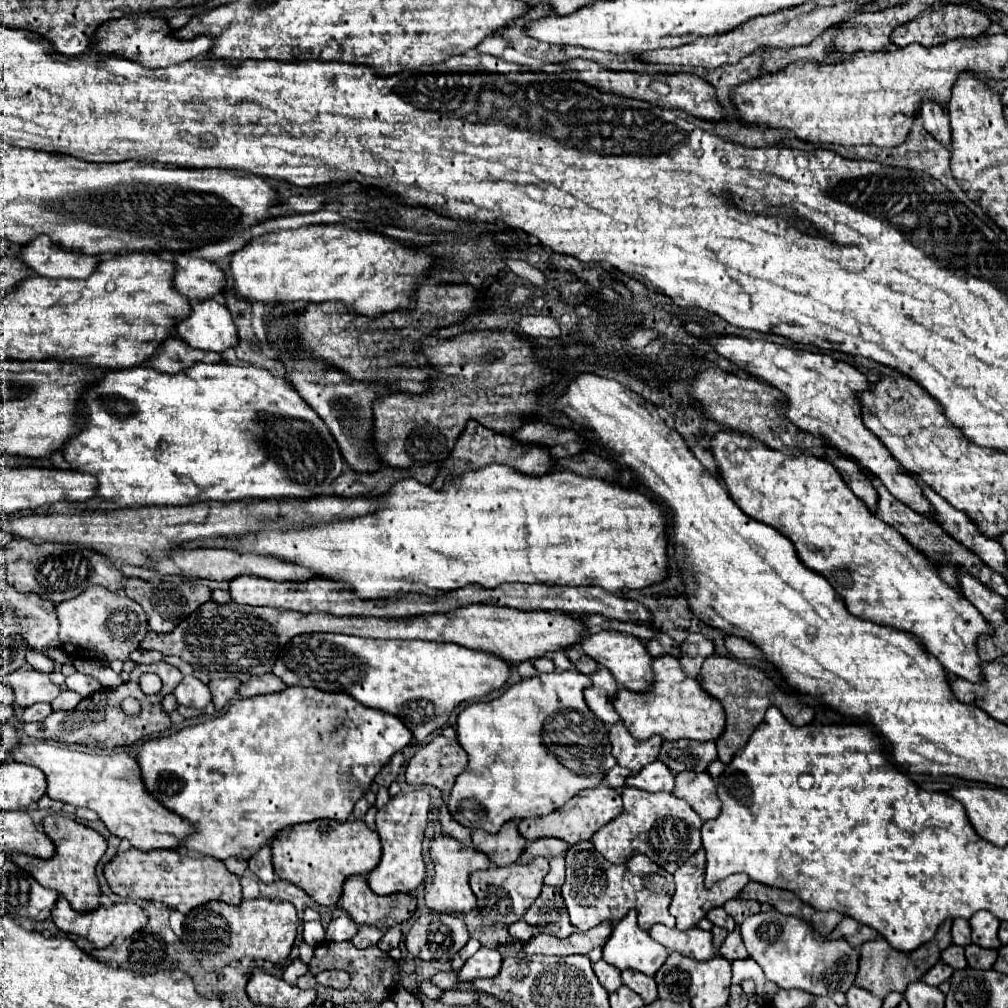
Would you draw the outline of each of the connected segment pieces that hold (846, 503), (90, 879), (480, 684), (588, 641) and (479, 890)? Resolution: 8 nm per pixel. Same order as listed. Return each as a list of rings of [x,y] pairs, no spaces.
[[[719,431],[711,437],[711,453],[719,465],[721,479],[731,499],[741,507],[741,511],[781,531],[795,545],[799,561],[829,579],[831,587],[843,597],[851,615],[907,631],[915,635],[949,673],[963,679],[979,679],[979,657],[975,643],[981,633],[991,633],[983,615],[963,597],[961,591],[947,587],[947,583],[943,583],[939,577],[939,569],[923,553],[911,547],[911,543],[903,539],[899,531],[871,513],[867,505],[847,487],[835,467],[813,453],[799,451],[795,455],[783,455],[759,439],[727,431]]]
[[[53,815],[53,817],[45,817],[43,819],[43,829],[45,833],[51,837],[51,841],[57,847],[57,855],[53,855],[51,859],[43,861],[37,857],[29,857],[29,855],[21,855],[15,853],[11,855],[11,859],[27,873],[31,873],[39,883],[43,883],[45,889],[53,889],[59,895],[63,895],[71,907],[79,913],[89,913],[93,909],[97,909],[99,897],[101,897],[101,887],[95,875],[95,867],[99,863],[99,859],[103,857],[103,853],[107,851],[107,841],[101,833],[97,833],[95,829],[71,819],[71,817],[61,817],[61,815]]]
[[[311,633],[297,635],[277,657],[273,673],[285,685],[301,685],[301,687],[317,687],[321,691],[339,691],[351,695],[365,707],[391,713],[399,717],[405,727],[413,733],[413,737],[423,743],[429,733],[443,727],[451,715],[451,711],[463,701],[475,701],[487,695],[493,689],[499,689],[509,677],[509,665],[505,659],[481,653],[473,649],[465,649],[455,643],[435,643],[435,641],[379,641],[379,639],[363,639],[351,635],[335,635],[335,633]]]
[[[597,631],[597,633],[589,633],[581,641],[581,649],[585,655],[595,659],[599,665],[607,667],[621,687],[631,689],[631,691],[647,691],[647,687],[651,685],[651,679],[653,679],[651,655],[647,653],[645,643],[641,643],[637,637],[625,635],[619,631]]]
[[[535,857],[531,863],[513,863],[509,867],[489,867],[485,871],[475,871],[471,875],[471,889],[477,897],[477,909],[485,925],[509,927],[511,923],[523,919],[525,911],[539,897],[543,889],[543,877],[549,871],[549,861],[545,857]]]

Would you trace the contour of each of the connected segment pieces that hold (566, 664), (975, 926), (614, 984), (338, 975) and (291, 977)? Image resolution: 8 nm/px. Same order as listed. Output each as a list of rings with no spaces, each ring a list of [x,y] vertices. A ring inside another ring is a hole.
[[[553,651],[553,653],[549,653],[547,657],[555,663],[557,671],[563,671],[563,669],[571,669],[571,667],[573,667],[573,665],[571,665],[571,661],[567,659],[565,651]]]
[[[977,911],[971,919],[971,929],[973,929],[973,943],[979,947],[987,947],[987,949],[999,949],[1001,943],[997,939],[997,931],[999,931],[999,919],[995,915],[991,915],[989,911]]]
[[[603,959],[597,961],[597,963],[593,963],[593,971],[595,971],[599,983],[601,983],[609,993],[617,991],[617,989],[623,985],[623,983],[621,983],[621,971],[615,969],[613,965],[609,965],[609,963],[603,961]]]
[[[330,970],[320,972],[315,976],[315,980],[319,984],[343,990],[350,984],[350,976],[343,970]]]
[[[295,959],[291,965],[287,965],[287,969],[285,969],[285,981],[289,981],[289,983],[295,983],[303,973],[307,973],[309,971],[309,967],[307,965],[301,965],[299,963],[299,959]]]

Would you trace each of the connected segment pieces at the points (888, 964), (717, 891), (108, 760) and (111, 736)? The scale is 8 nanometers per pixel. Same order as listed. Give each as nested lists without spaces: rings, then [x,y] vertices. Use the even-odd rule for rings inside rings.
[[[947,919],[947,921],[937,929],[935,937],[933,937],[929,943],[921,945],[919,949],[915,949],[915,951],[911,951],[911,953],[897,953],[897,951],[893,951],[893,949],[885,943],[883,937],[877,937],[877,939],[873,939],[873,941],[867,941],[867,943],[861,945],[861,961],[859,961],[859,973],[857,973],[855,985],[861,987],[861,989],[867,989],[869,993],[873,993],[873,995],[879,997],[879,999],[885,999],[885,997],[887,997],[889,993],[893,993],[893,991],[905,993],[907,985],[909,985],[911,981],[921,979],[921,977],[929,971],[929,967],[933,967],[933,965],[939,961],[941,951],[943,951],[947,945],[951,945],[951,943],[953,943],[953,941],[951,941],[951,919]]]
[[[695,853],[673,875],[675,877],[675,895],[671,899],[669,913],[677,919],[677,929],[691,929],[691,927],[695,927],[711,909],[723,907],[725,901],[735,899],[743,891],[743,887],[747,885],[747,881],[749,881],[747,875],[739,873],[739,875],[725,877],[723,881],[717,881],[711,889],[705,889],[703,887],[703,869],[701,869],[701,865],[703,865],[703,859],[697,861],[697,853]],[[697,867],[699,867],[699,871],[697,871]]]
[[[19,743],[11,749],[11,757],[19,763],[35,765],[47,777],[47,795],[51,799],[69,803],[73,807],[93,809],[105,827],[117,835],[131,841],[133,847],[149,851],[149,849],[175,849],[185,835],[193,831],[193,827],[167,811],[161,803],[147,795],[139,765],[125,751],[113,755],[91,755],[73,751],[67,745],[59,743]]]
[[[155,663],[153,673],[165,673],[165,691],[161,691],[157,697],[153,697],[153,701],[143,695],[141,713],[135,717],[123,713],[123,709],[121,709],[121,699],[127,697],[127,685],[123,685],[119,689],[101,689],[101,691],[85,697],[73,711],[53,711],[45,721],[21,723],[23,731],[35,739],[55,739],[61,743],[81,743],[81,745],[91,745],[91,747],[101,747],[101,749],[131,745],[141,737],[161,733],[171,727],[171,721],[161,707],[161,699],[175,689],[175,683],[179,683],[179,679],[183,675],[177,667],[167,665],[167,663]]]

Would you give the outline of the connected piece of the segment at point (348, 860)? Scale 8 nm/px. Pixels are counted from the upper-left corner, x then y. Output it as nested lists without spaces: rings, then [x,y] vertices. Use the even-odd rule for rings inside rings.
[[[319,819],[287,827],[271,839],[273,867],[279,879],[301,887],[319,905],[337,905],[341,899],[341,887],[351,875],[369,875],[381,859],[381,841],[363,821],[333,821]]]

